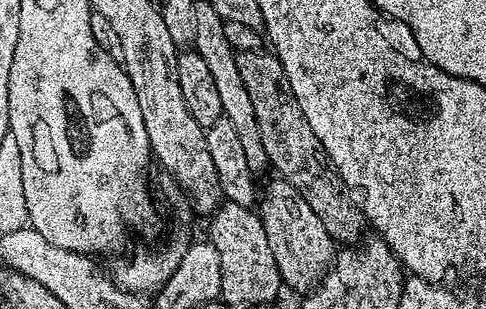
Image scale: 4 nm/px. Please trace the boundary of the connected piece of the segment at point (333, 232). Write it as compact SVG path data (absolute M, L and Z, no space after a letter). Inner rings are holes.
M269 49L256 51L237 51L236 68L240 68L240 76L244 80L244 88L248 88L248 96L252 100L252 108L256 111L256 122L260 124L261 140L270 161L270 166L304 200L308 200L308 208L320 216L320 224L328 228L328 236L338 244L354 244L363 237L368 223L362 215L353 194L346 187L345 180L338 175L326 149L316 140L316 132L312 132L312 124L308 124L308 116L300 108L296 96L292 92L292 84L288 84L288 76L284 72L284 64Z

